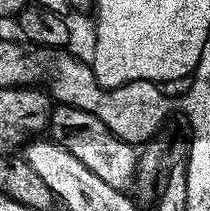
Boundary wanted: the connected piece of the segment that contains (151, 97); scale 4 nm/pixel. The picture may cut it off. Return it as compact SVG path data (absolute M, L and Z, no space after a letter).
M63 57L55 65L55 78L49 86L52 98L61 105L93 113L119 140L137 147L147 142L164 123L171 107L158 84L147 79L126 82L125 85L103 88L90 64L73 57Z

